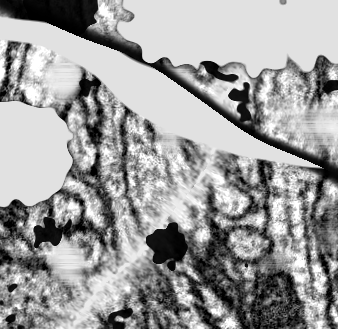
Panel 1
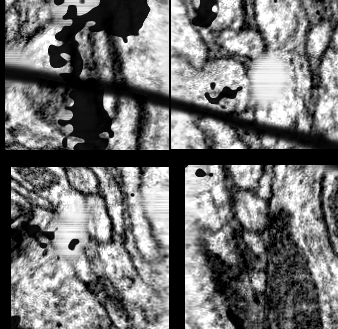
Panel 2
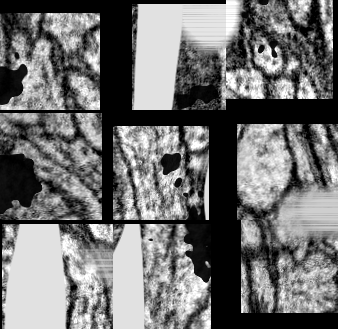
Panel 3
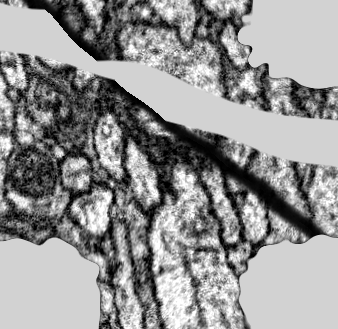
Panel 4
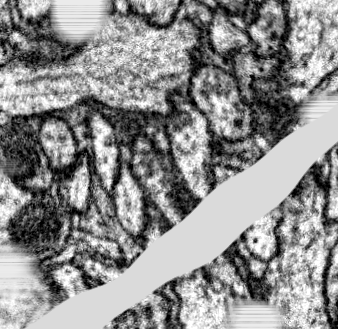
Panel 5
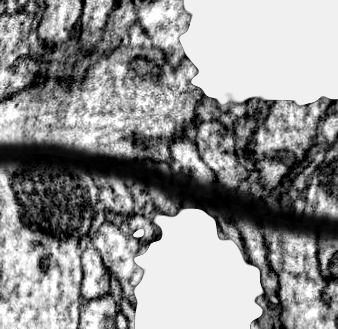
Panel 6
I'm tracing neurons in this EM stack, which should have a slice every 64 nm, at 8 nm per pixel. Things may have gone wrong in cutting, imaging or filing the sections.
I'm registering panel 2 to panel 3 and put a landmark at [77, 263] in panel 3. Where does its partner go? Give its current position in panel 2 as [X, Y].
[276, 22]

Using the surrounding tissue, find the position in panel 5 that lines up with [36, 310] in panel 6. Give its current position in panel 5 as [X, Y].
[6, 311]

